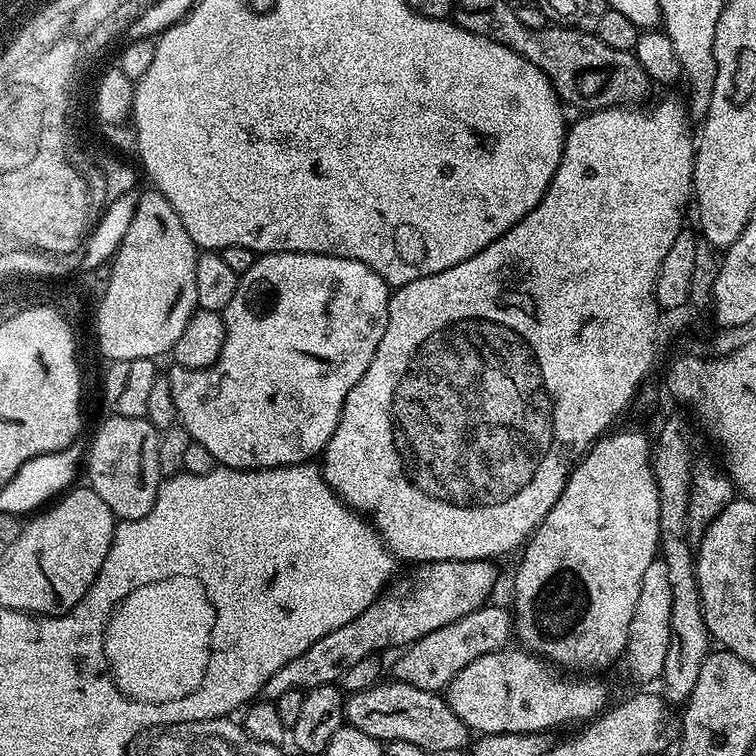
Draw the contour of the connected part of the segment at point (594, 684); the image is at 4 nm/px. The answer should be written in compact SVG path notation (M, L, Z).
M515 647L474 658L470 666L448 683L448 705L473 733L486 736L515 732L551 733L552 728L564 728L567 724L587 725L609 707L608 688L602 681L561 674L557 665L545 657Z

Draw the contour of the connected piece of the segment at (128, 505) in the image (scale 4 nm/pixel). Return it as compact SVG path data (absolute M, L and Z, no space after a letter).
M109 415L100 424L96 437L86 448L87 483L110 506L117 521L137 520L150 510L156 501L162 477L158 462L158 430L143 416L126 418Z

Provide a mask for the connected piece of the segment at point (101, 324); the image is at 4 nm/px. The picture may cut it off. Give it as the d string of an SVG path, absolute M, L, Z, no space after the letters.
M146 190L140 192L138 198L138 206L134 210L134 219L130 221L130 230L126 230L126 238L122 238L120 248L116 251L115 256L110 261L112 273L110 274L110 282L106 288L103 297L98 300L100 309L96 312L96 340L100 343L100 352L104 356L108 356L109 361L113 360L129 360L130 358L160 358L160 355L171 353L174 342L178 342L178 337L182 335L182 329L186 327L186 322L190 318L190 314L196 311L196 291L194 290L194 266L196 265L196 257L198 249L196 243L190 238L190 234L186 234L186 226L182 226L182 218L178 218L178 210L174 210L174 206L170 206L170 202L160 192L155 190Z

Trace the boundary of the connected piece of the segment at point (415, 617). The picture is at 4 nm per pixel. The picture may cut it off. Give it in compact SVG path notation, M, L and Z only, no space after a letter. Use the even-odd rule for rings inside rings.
M447 560L417 567L416 578L404 590L394 591L392 588L381 592L369 608L354 618L354 622L338 626L338 630L318 638L310 650L286 662L278 674L264 683L263 699L275 702L288 691L336 684L344 672L361 658L383 653L383 648L403 649L430 634L430 630L450 626L450 622L458 622L458 618L485 607L489 603L488 595L496 588L494 565L492 560Z

